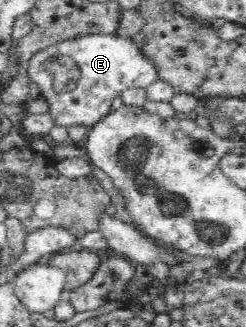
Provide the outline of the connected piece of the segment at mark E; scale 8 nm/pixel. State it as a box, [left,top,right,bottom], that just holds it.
[28,33,158,128]

